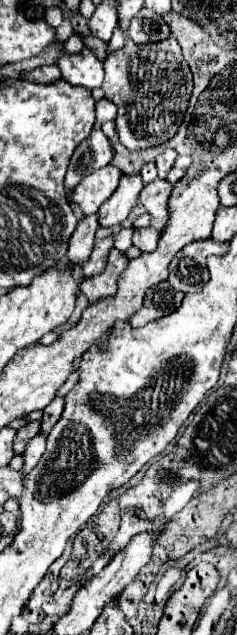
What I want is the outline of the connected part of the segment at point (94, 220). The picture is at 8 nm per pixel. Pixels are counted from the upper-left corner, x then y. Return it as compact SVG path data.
M98 214L84 216L78 222L78 226L76 226L76 230L74 230L74 234L72 234L70 242L68 242L70 248L68 248L66 260L68 260L70 266L84 266L88 262L90 252L94 248L96 230L98 230Z

